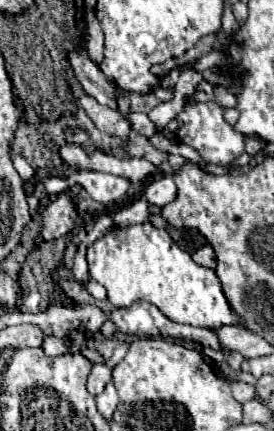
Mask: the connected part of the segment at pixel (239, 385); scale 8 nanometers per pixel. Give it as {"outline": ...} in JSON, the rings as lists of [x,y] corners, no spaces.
{"outline":[[[233,380],[231,382],[231,390],[233,390],[233,398],[239,402],[247,402],[255,398],[255,386],[241,382],[241,380]]]}

